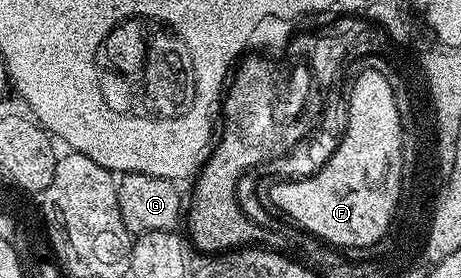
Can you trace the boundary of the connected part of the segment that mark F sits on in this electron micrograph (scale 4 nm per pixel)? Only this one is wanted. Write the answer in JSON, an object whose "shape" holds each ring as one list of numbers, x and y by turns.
{"shape":[[363,74,356,86,355,99,352,100,352,127,349,138,340,148,340,154,330,157,323,168,315,175,293,178,293,183,276,183,267,188,266,199,277,212,283,213,295,226,303,228,309,235,316,236,325,244,336,249,346,247,375,248,373,239,384,229,386,221,380,221,378,211,378,155,399,155,400,140,397,135,398,105,395,103,395,89,384,82,377,74]]}

